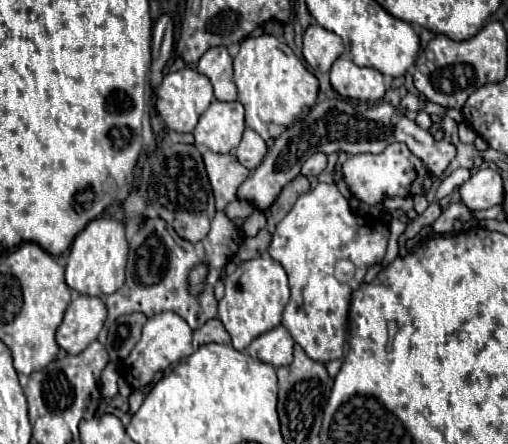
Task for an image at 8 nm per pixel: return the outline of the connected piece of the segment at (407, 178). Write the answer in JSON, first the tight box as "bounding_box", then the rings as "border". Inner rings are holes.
{"bounding_box":[342,144,426,204],"border":[[[390,144],[380,154],[358,154],[350,156],[342,164],[342,176],[350,188],[350,192],[366,202],[366,204],[378,204],[388,196],[410,196],[422,192],[422,182],[426,178],[426,166],[422,160],[418,160],[406,144]]]}

